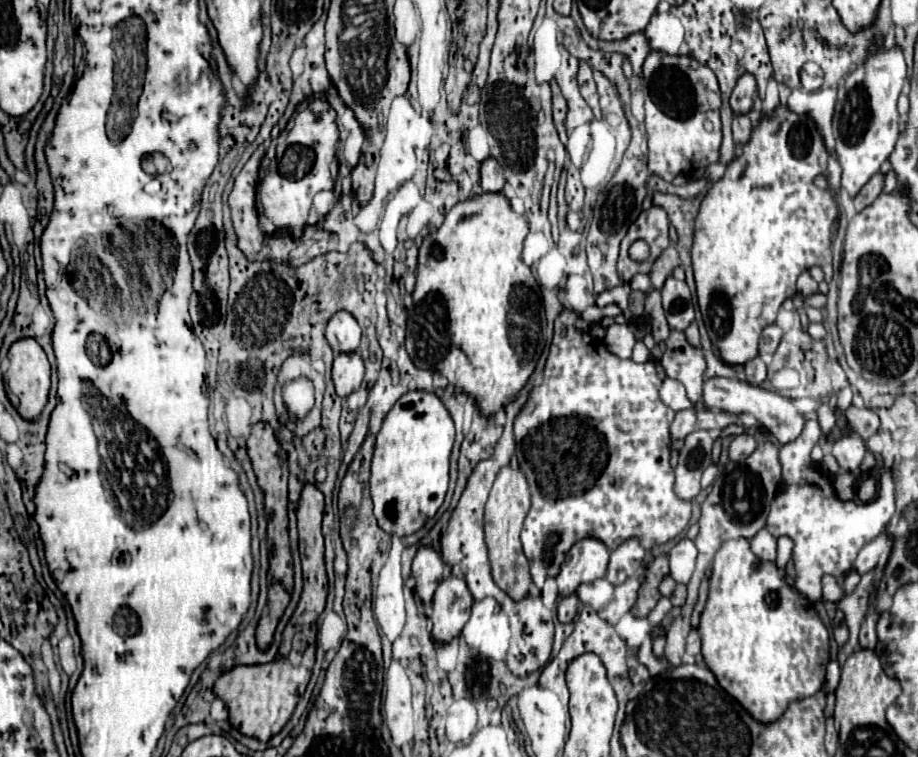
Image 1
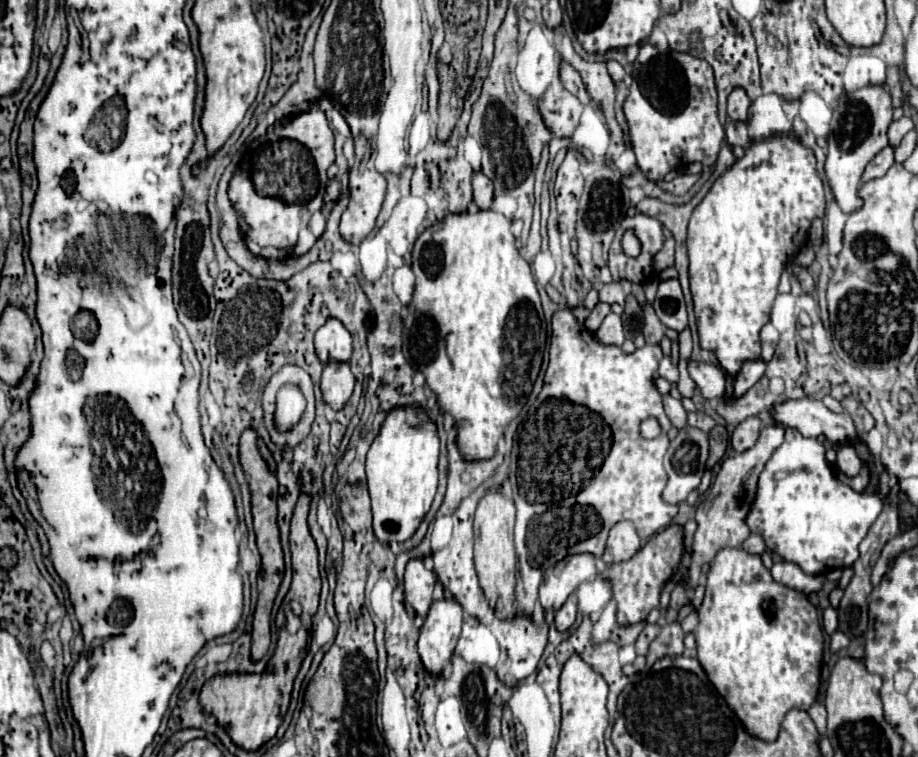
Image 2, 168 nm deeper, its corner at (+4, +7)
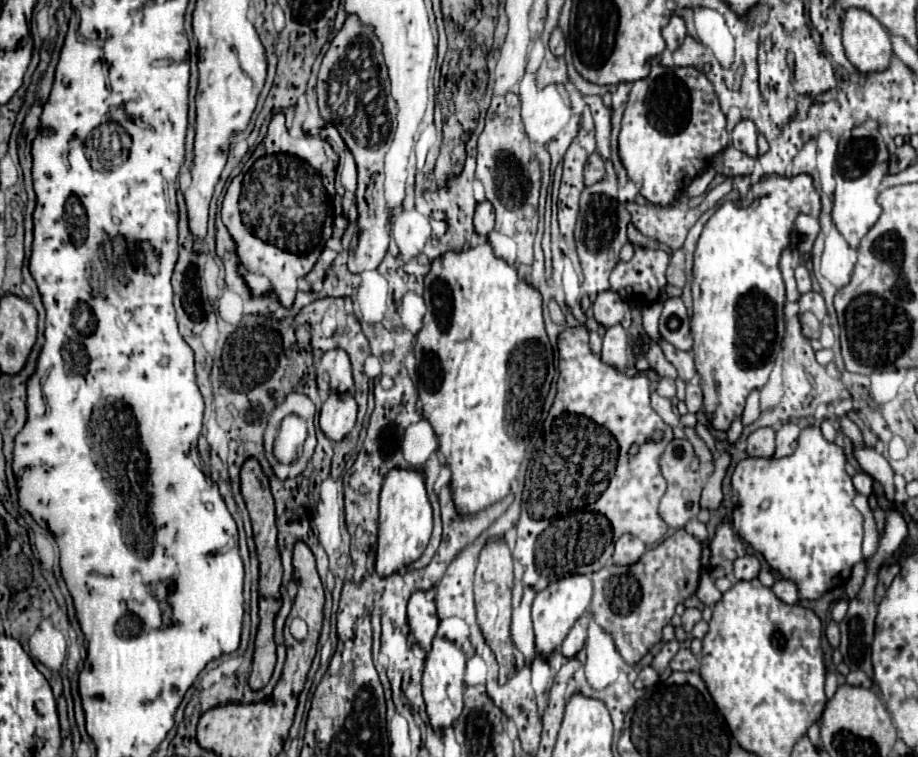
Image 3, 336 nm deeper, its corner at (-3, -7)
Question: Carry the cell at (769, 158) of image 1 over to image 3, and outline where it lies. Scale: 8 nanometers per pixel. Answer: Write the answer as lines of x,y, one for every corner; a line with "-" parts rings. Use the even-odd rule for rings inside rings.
772,174
762,176
760,182
750,188
748,206
742,206
740,202
724,202
702,230
694,252
692,270
692,338
696,370
704,384
706,414
712,426
718,430
728,430
732,420
742,414
748,394
768,382
784,336
784,282
778,266
780,254
786,250
786,246
796,246
800,240
794,228
796,216
808,214
818,218
820,210
822,200
810,174
798,174
790,178

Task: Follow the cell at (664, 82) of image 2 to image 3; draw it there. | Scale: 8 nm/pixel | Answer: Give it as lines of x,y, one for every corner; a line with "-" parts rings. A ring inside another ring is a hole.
654,64
650,74
632,86
618,144
622,164
628,170
628,178
642,184
640,194
652,204
668,206
676,192
682,192
698,174
702,174
712,164
712,156
730,144
730,134
726,132
726,118
718,106
714,86
710,86
706,74
694,68
666,68
662,64

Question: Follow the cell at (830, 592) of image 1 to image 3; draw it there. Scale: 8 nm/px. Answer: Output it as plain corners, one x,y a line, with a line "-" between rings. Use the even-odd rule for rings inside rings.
786,578
776,580
774,586
772,586
772,590
774,590
774,594
776,594
782,602
786,602
786,604
798,604
798,600
800,600
798,586
796,586
794,582
786,580

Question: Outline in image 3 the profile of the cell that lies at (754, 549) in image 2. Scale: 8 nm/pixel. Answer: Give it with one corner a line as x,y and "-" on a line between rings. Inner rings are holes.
754,554
742,556
734,562
734,576
736,580
752,580
760,572
760,560

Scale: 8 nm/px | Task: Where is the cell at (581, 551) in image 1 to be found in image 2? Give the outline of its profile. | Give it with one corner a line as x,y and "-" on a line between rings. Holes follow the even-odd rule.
591,554
567,556
551,572
545,574
539,586
539,602
543,610
557,612
569,594
577,590
579,584
597,578
597,564

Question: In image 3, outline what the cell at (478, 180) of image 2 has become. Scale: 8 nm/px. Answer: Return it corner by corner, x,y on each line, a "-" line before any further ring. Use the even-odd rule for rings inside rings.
484,200
476,206
476,214
474,214
474,228
478,234
482,236
488,236
494,228
494,206

